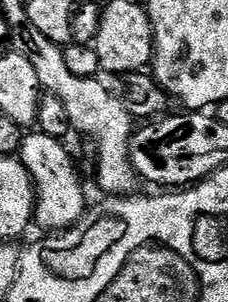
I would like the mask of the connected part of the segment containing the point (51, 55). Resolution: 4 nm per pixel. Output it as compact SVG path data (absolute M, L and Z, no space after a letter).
M24 26L20 32L20 40L24 43L24 56L30 58L30 63L38 73L41 89L49 96L57 96L66 108L71 127L96 143L96 176L100 179L101 190L109 192L109 197L112 198L127 197L130 192L128 187L134 181L132 162L128 159L128 145L134 135L134 116L128 104L119 95L116 97L106 85L100 84L99 79L86 80L70 74L64 48L50 42L50 38L43 37L39 30Z

